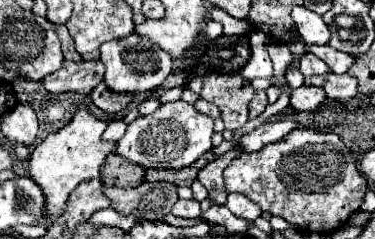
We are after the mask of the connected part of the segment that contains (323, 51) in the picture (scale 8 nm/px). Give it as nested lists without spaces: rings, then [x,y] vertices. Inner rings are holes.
[[[330,45],[328,47],[310,47],[310,53],[320,57],[330,67],[330,71],[336,73],[336,75],[346,73],[354,63],[354,57],[350,57],[346,53],[340,53],[340,51],[334,51]]]

